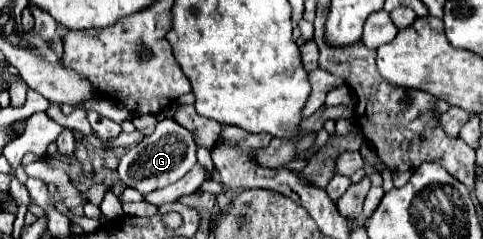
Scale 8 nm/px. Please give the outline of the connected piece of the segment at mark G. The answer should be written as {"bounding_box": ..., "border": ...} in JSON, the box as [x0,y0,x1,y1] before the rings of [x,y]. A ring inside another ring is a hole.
{"bounding_box":[118,119,196,195],"border":[[[166,119],[156,125],[152,135],[148,135],[142,143],[130,147],[122,155],[122,159],[118,163],[118,177],[124,185],[128,185],[144,195],[154,189],[162,189],[170,183],[176,183],[194,165],[196,165],[196,143],[194,143],[192,135],[184,127],[174,123],[172,119]]]}

